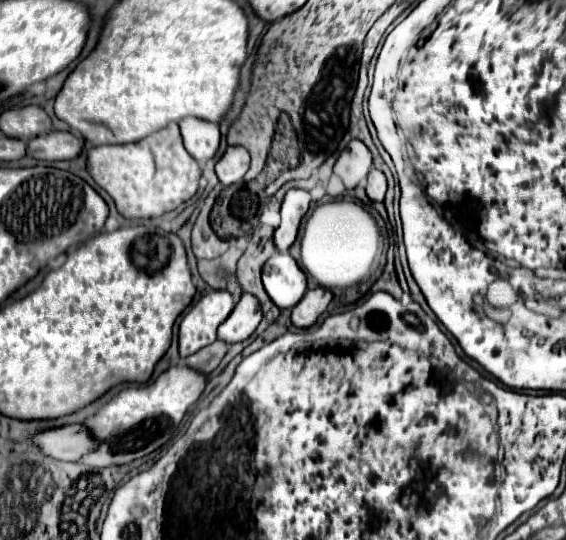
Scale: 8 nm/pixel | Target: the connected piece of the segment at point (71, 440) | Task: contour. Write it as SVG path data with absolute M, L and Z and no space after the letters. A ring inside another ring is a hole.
M66 424L42 430L34 434L30 440L40 448L42 454L64 462L78 460L80 456L88 454L94 446L94 440L86 436L86 428L82 428L80 424Z

